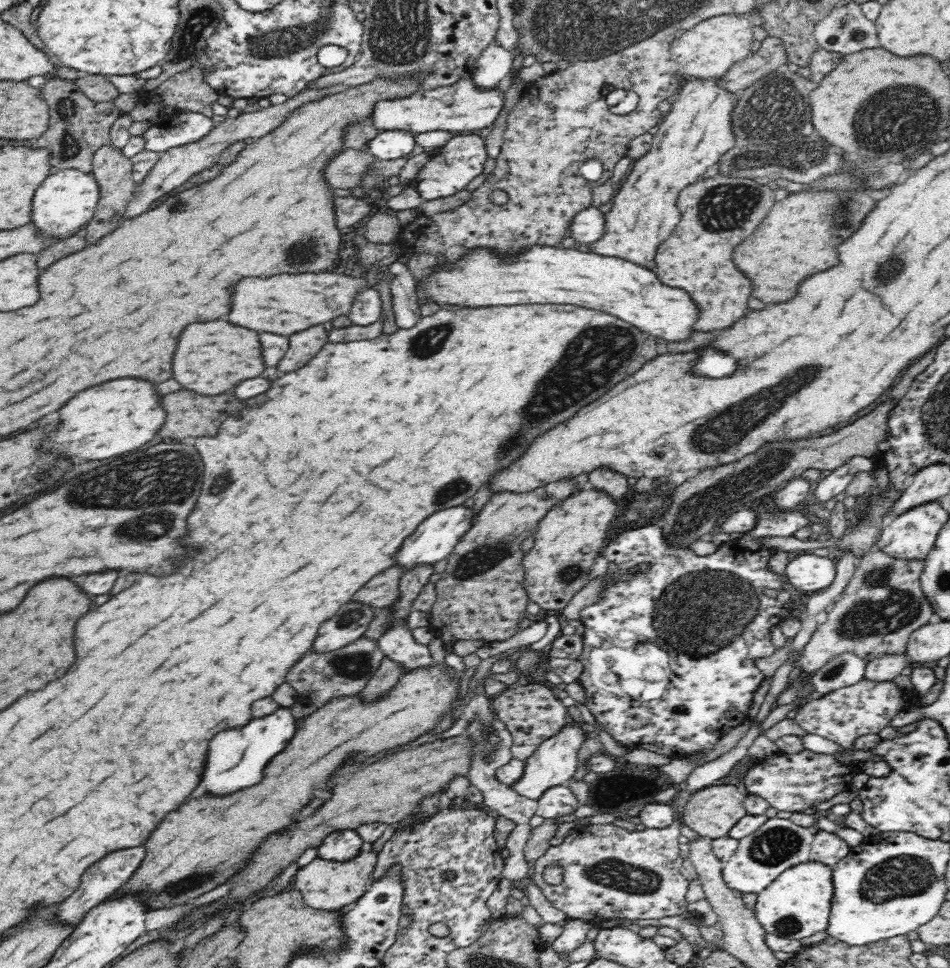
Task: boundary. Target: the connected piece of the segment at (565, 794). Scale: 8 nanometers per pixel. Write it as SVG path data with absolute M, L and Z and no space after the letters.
M567 784L547 788L544 794L537 798L536 814L543 816L544 819L573 814L576 809L576 797L574 797Z

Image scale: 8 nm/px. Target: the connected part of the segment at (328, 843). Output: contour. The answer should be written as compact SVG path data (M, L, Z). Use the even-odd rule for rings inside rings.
M356 829L335 830L322 839L318 857L337 861L348 860L359 853L364 842Z

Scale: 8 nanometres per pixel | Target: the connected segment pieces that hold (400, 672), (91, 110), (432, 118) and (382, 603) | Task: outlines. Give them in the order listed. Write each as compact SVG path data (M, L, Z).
M385 656L380 667L369 677L366 686L360 692L362 699L373 701L382 693L387 693L389 688L396 686L398 680L406 673L406 667L402 663Z
M48 78L41 88L42 96L49 106L49 126L32 146L47 148L52 151L52 166L57 169L78 169L92 173L94 153L110 142L110 127L122 113L114 105L114 101L98 102L86 96L75 81Z
M468 75L450 86L439 86L430 90L421 89L406 98L380 100L374 106L371 120L384 131L405 130L415 134L431 130L447 130L456 134L478 133L480 130L491 129L492 124L504 110L504 102L506 102L506 93L499 85L482 89L476 85L474 77Z
M394 566L382 572L382 576L374 576L374 580L362 586L352 600L370 604L373 607L392 607L392 604L400 600L400 580L406 571L404 566Z

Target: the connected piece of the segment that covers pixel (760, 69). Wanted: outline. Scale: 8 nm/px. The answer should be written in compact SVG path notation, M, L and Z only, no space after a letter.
M778 37L764 38L760 47L756 55L750 55L748 59L737 62L721 77L724 87L740 93L789 62L784 43Z

